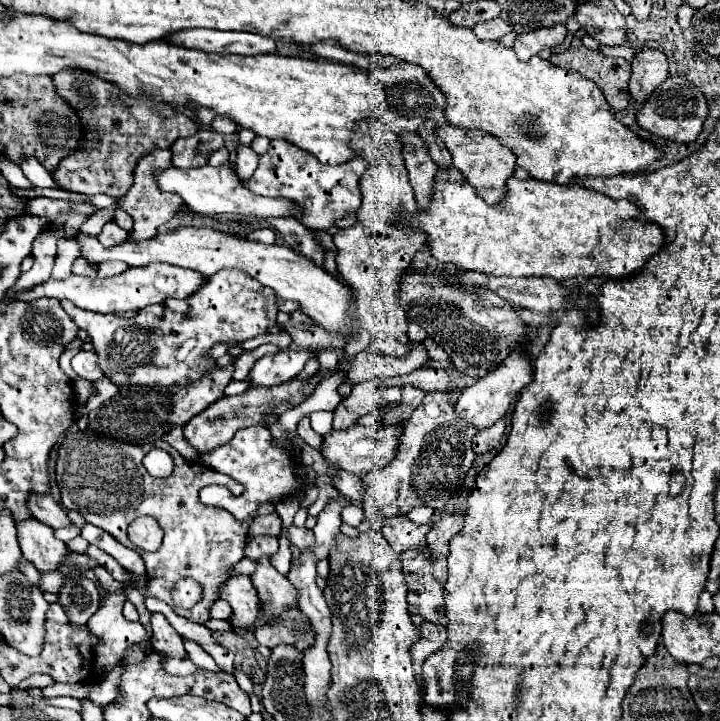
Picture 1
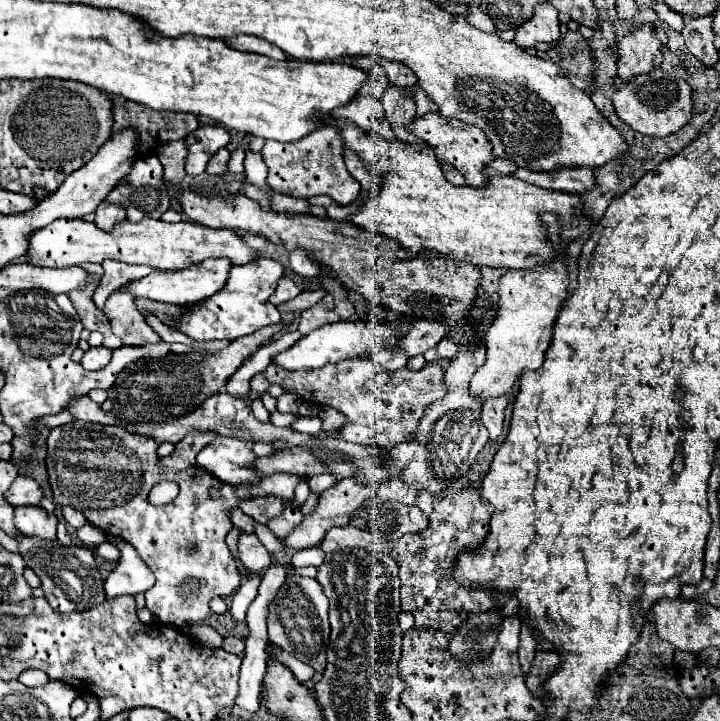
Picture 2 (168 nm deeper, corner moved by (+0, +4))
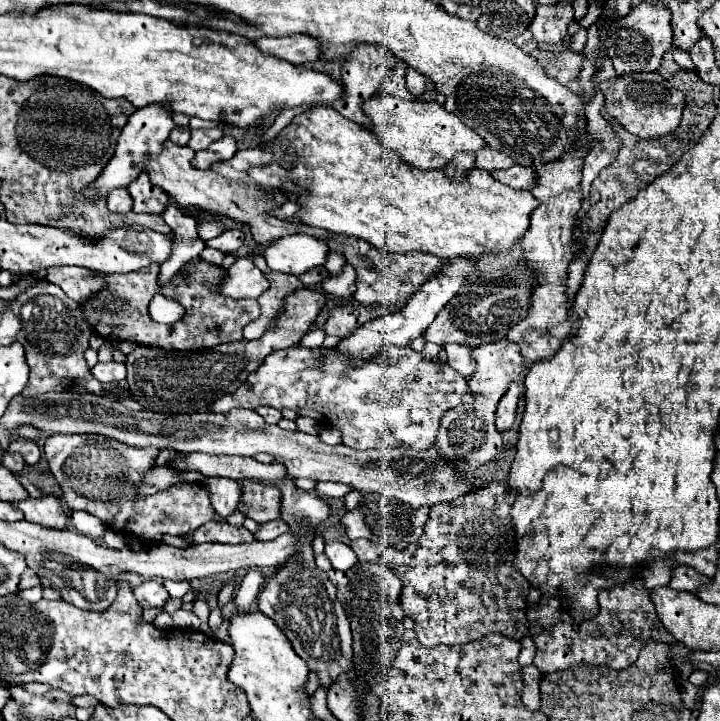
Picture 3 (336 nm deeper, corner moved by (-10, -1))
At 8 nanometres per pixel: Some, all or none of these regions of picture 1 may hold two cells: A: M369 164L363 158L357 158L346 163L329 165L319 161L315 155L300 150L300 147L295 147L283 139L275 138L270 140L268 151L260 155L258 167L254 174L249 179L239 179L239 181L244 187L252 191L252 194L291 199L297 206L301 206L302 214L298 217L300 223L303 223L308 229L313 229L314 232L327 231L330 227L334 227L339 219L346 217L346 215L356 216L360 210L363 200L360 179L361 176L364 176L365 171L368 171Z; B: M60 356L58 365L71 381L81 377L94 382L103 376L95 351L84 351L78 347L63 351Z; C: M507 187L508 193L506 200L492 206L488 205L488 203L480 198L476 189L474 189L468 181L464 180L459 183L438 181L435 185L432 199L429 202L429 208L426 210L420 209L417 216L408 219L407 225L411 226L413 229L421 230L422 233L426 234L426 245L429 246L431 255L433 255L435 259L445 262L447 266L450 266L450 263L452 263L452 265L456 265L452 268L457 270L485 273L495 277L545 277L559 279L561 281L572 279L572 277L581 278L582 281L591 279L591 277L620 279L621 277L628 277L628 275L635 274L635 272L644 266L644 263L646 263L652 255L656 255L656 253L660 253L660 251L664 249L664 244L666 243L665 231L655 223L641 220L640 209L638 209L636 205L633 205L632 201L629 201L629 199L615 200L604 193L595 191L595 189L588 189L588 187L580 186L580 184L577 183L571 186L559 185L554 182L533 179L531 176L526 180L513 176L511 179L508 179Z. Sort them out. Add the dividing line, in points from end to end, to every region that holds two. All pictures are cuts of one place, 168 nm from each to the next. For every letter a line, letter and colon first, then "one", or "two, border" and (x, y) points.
A: one
B: two, border (82, 350), (70, 360), (71, 368), (77, 377)
C: one

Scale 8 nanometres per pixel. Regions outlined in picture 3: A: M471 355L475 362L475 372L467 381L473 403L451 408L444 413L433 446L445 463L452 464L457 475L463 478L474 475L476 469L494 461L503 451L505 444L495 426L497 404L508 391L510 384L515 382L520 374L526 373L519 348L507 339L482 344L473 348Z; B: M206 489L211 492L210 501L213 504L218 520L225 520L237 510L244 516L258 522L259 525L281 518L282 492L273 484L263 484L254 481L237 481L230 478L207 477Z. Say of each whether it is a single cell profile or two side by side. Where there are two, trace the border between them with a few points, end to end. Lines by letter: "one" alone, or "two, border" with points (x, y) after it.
A: one
B: two, border (239, 481), (242, 490), (240, 501), (237, 504), (239, 509)

